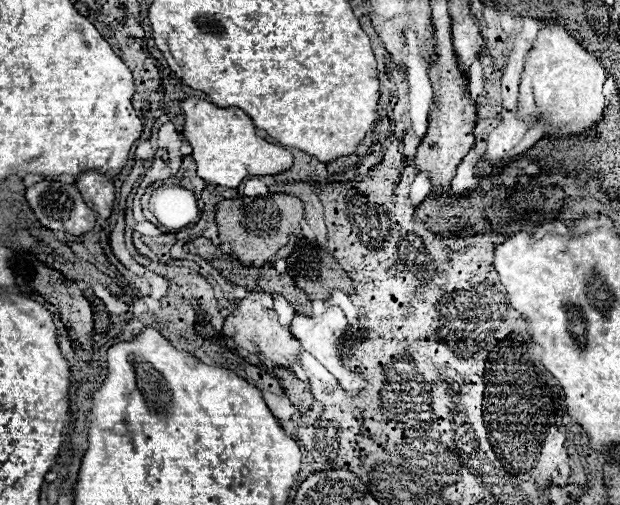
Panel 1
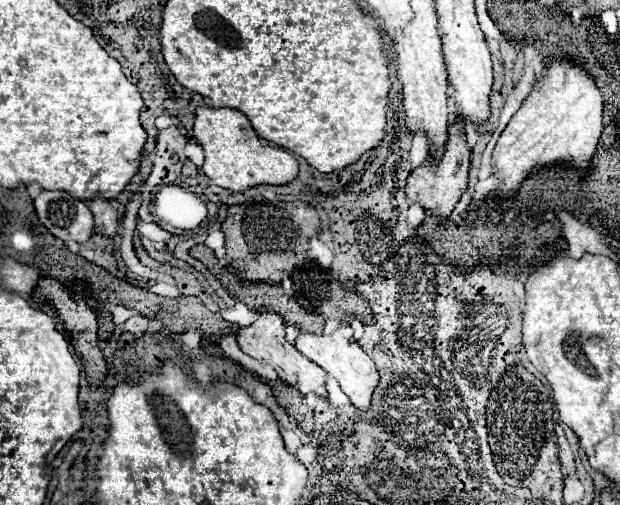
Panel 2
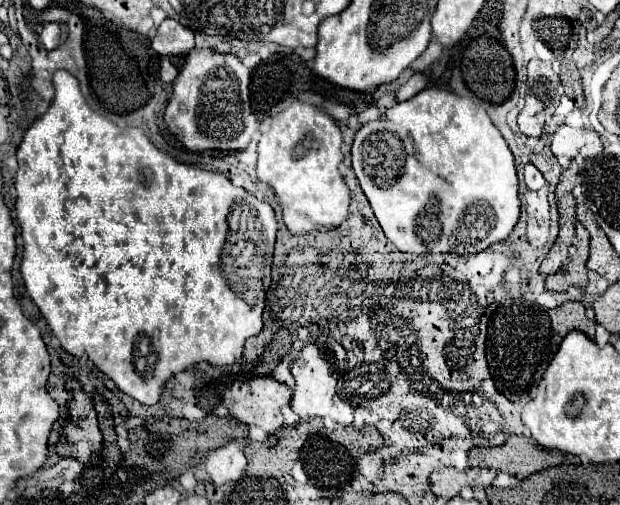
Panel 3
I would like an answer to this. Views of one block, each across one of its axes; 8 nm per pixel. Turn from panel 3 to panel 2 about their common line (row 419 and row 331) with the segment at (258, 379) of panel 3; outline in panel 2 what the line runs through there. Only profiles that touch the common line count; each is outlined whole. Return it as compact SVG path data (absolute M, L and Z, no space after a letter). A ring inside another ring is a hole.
M260 312L256 316L254 324L238 330L236 340L238 340L244 354L274 366L278 376L284 378L284 382L288 382L290 386L294 386L302 394L308 394L308 392L316 392L320 396L326 394L324 370L318 364L314 364L312 360L308 360L306 356L302 356L290 342L286 342L286 338L284 338L284 320L282 320L280 314L276 314L276 312Z

